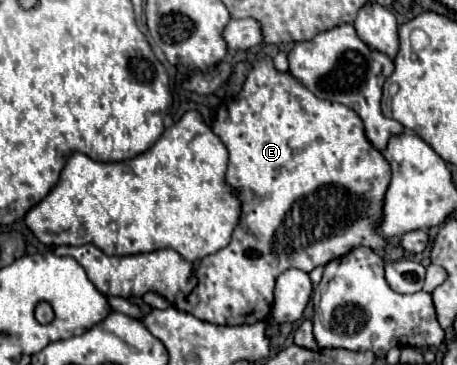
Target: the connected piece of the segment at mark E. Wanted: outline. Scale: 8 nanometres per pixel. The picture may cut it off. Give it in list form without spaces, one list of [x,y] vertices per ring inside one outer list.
[[[265,57],[263,61],[255,61],[249,75],[247,75],[247,81],[241,89],[241,93],[237,97],[231,97],[231,99],[225,99],[219,109],[217,109],[217,115],[211,123],[211,129],[213,133],[223,141],[223,145],[227,147],[229,151],[229,169],[227,169],[227,175],[225,175],[225,183],[233,189],[233,193],[237,193],[239,201],[241,201],[241,217],[239,217],[239,223],[233,231],[233,237],[229,241],[227,247],[219,249],[217,253],[213,255],[207,255],[205,259],[201,259],[199,267],[195,267],[191,261],[185,261],[177,251],[173,249],[159,249],[159,251],[151,251],[151,253],[141,253],[141,255],[129,255],[129,257],[107,257],[101,249],[97,249],[95,245],[81,245],[81,247],[55,247],[55,253],[57,255],[69,255],[73,259],[77,259],[77,263],[87,271],[87,277],[91,279],[91,283],[107,297],[111,295],[119,295],[119,297],[143,297],[145,293],[153,291],[161,297],[165,297],[175,309],[183,311],[183,313],[189,313],[197,319],[203,319],[203,321],[209,321],[209,323],[217,323],[217,325],[243,325],[243,323],[257,323],[257,321],[265,321],[271,313],[271,305],[273,305],[273,285],[275,285],[275,279],[279,273],[283,273],[285,269],[289,267],[297,267],[301,271],[313,271],[317,265],[325,265],[329,263],[331,259],[335,257],[341,257],[345,253],[349,253],[353,247],[359,247],[359,245],[365,245],[365,247],[371,247],[375,251],[383,249],[385,247],[385,239],[379,237],[375,233],[375,223],[381,221],[381,207],[383,207],[383,195],[389,187],[389,179],[391,179],[391,169],[389,169],[389,163],[385,161],[385,157],[367,141],[365,137],[365,129],[363,129],[363,121],[357,117],[357,113],[341,103],[333,103],[333,101],[321,101],[317,99],[309,89],[305,89],[295,77],[287,75],[287,73],[279,73],[275,71],[273,67],[273,61],[269,57]]]

